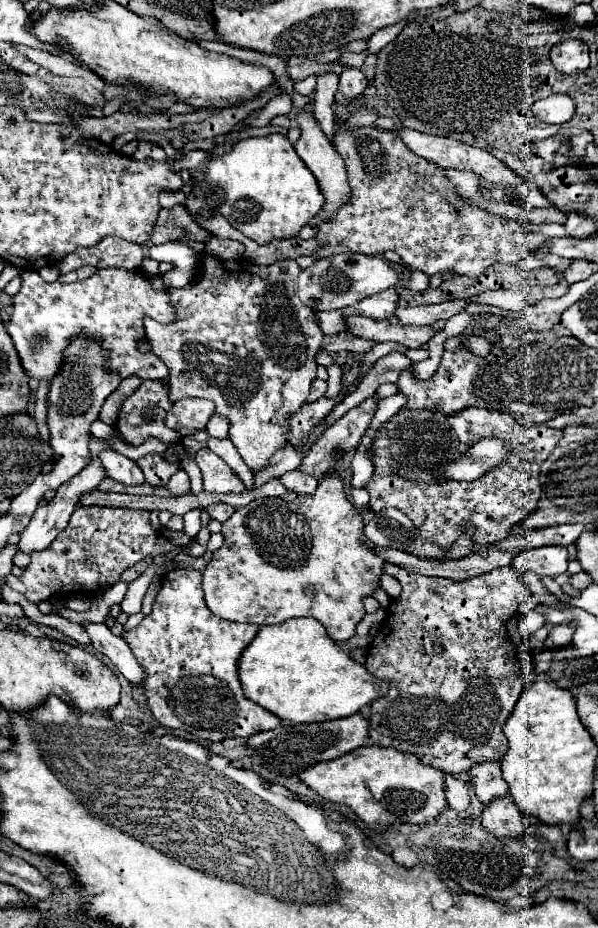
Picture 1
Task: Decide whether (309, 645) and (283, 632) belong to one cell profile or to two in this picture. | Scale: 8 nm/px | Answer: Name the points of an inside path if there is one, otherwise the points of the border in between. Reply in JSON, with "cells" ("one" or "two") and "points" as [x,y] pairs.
{"cells":"one","points":[[295,638]]}

